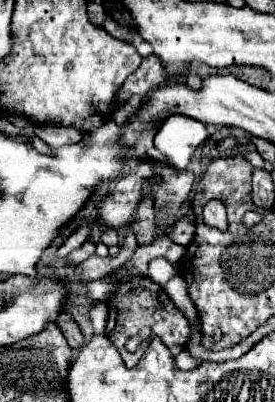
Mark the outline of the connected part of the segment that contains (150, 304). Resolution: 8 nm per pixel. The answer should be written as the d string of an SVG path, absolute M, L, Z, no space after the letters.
M132 278L130 282L124 282L120 286L120 290L112 296L110 304L108 304L108 310L110 310L110 322L106 326L106 336L114 342L114 346L118 348L126 368L134 368L138 364L138 360L142 358L142 354L146 352L150 340L146 340L144 344L140 344L140 348L136 350L136 354L130 354L126 348L124 348L124 342L130 338L130 336L136 336L144 326L150 326L152 334L158 336L166 346L168 350L172 352L172 356L178 356L184 346L188 344L190 340L190 334L192 334L192 328L186 320L186 316L174 306L174 302L168 298L168 294L164 292L162 286L158 286L156 282L152 282L150 278Z

